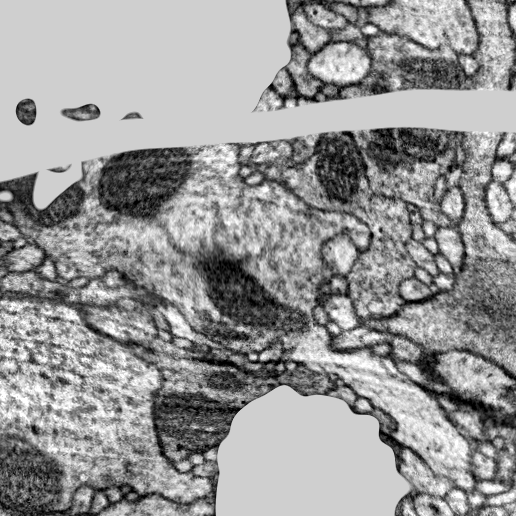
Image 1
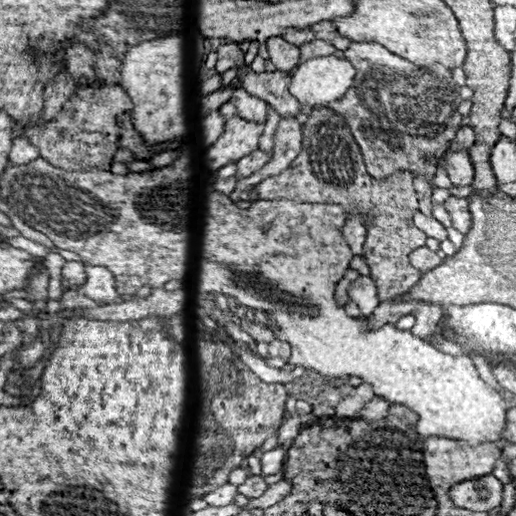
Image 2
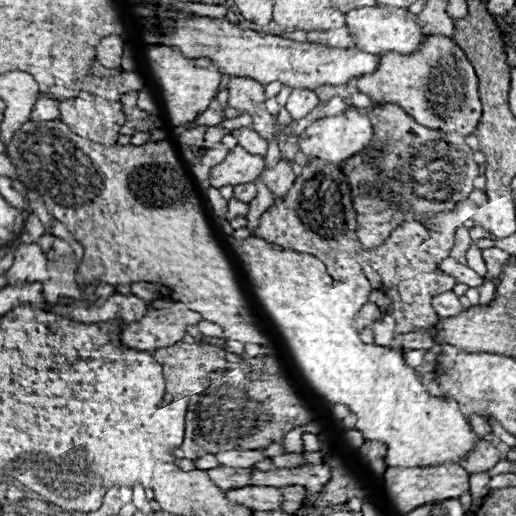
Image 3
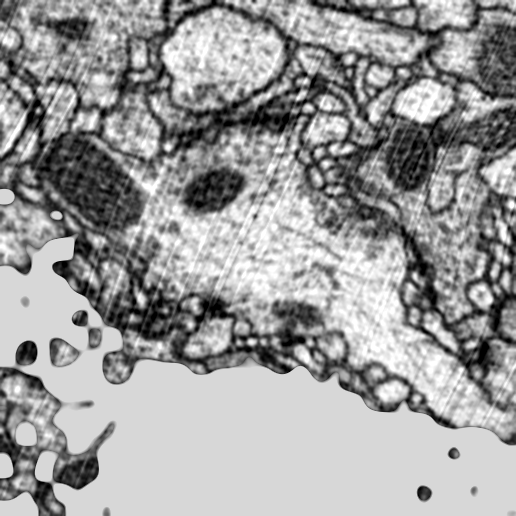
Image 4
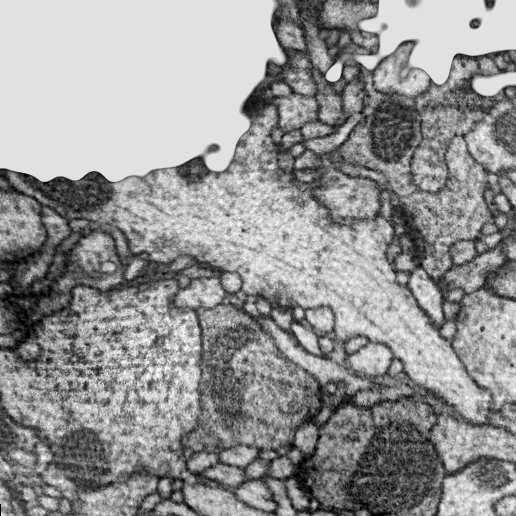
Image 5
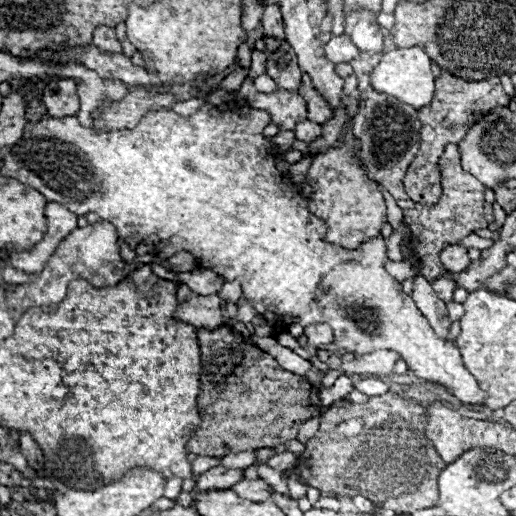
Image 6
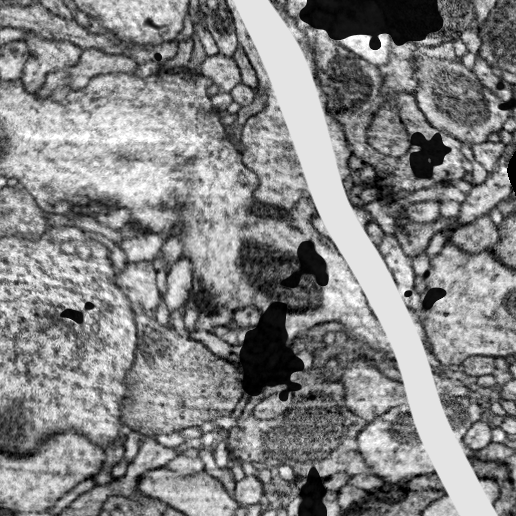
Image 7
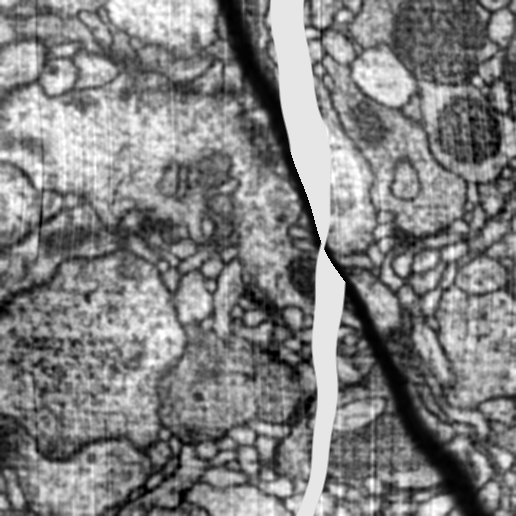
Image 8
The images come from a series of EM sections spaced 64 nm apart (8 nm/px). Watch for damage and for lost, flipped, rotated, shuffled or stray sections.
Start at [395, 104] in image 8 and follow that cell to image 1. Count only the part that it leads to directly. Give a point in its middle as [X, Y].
[339, 64]

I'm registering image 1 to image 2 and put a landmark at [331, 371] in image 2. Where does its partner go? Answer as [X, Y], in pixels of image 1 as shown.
[318, 370]

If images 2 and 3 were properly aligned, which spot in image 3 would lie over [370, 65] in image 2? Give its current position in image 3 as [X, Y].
[385, 127]

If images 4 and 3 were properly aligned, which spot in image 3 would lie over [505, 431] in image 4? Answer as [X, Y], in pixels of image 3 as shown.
[441, 450]

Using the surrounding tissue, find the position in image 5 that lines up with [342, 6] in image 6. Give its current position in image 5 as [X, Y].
[351, 11]

